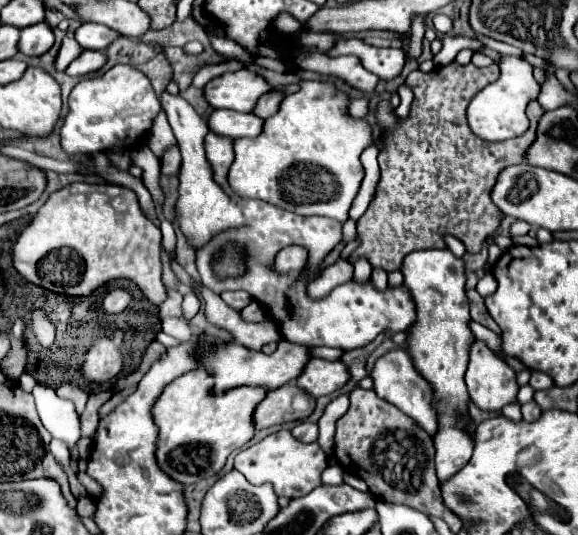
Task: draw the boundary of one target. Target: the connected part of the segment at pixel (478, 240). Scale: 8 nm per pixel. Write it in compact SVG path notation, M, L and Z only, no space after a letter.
M456 61L446 67L436 67L434 71L426 73L426 75L412 71L405 81L405 84L414 91L414 103L412 102L412 111L410 111L408 119L398 123L392 113L390 103L378 105L378 121L386 129L386 147L378 155L382 177L376 187L374 203L370 203L366 213L358 219L360 247L354 251L352 261L356 261L358 257L366 257L372 263L372 267L376 267L376 269L382 267L388 273L392 273L392 271L400 269L402 259L412 251L444 249L446 245L442 241L442 235L446 235L446 233L458 237L466 245L468 253L478 253L484 239L488 235L496 233L496 229L500 227L500 221L504 219L504 213L498 211L498 207L494 207L494 203L490 199L490 191L496 183L498 173L504 167L518 165L524 161L526 151L530 149L530 143L534 143L534 139L536 139L538 121L546 113L538 101L528 105L530 129L518 139L490 143L490 141L476 137L468 127L466 107L468 107L470 99L482 87L486 87L488 83L498 79L498 73L500 71L498 71L496 63L480 69L480 67L474 67L472 63L458 65Z

